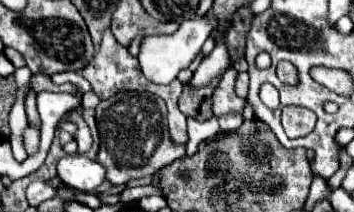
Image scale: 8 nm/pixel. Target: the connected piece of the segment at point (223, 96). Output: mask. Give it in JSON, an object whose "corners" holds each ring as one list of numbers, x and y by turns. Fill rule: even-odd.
{"corners":[[230,68,222,76,222,80,220,80,220,84,218,84,218,88,216,88,214,96,212,96,212,112,214,112,214,116,234,114,234,112,240,114,244,110,244,100,234,94,234,78,236,78,234,68]]}

